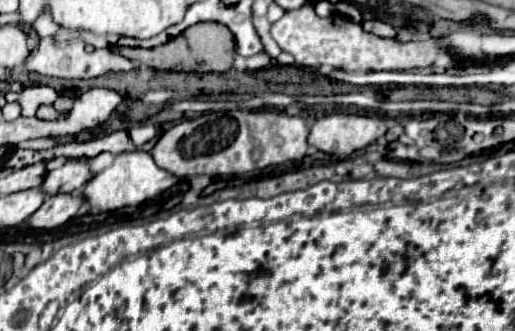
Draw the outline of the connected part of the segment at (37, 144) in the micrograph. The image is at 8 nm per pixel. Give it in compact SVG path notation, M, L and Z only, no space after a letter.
M34 138L34 140L24 140L22 144L18 144L18 148L30 148L30 150L44 150L44 148L52 148L56 142L52 138Z

